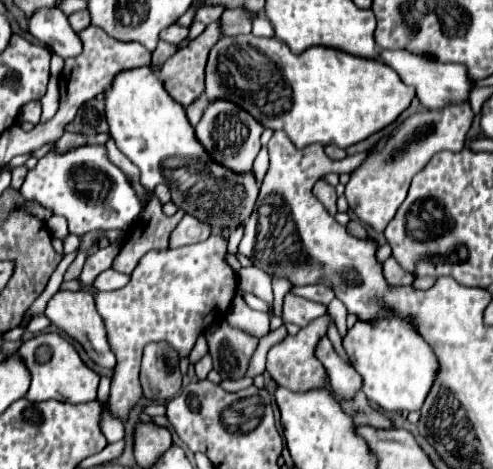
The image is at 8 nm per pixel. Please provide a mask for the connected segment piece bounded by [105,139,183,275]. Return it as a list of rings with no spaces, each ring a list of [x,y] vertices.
[[[109,139],[109,141],[105,143],[105,147],[107,147],[107,151],[109,151],[109,159],[113,159],[113,163],[115,163],[117,167],[121,167],[121,171],[125,171],[125,175],[129,177],[133,189],[137,191],[137,197],[143,201],[143,211],[141,211],[139,219],[137,219],[135,225],[131,227],[131,231],[129,231],[125,243],[121,245],[117,257],[113,259],[113,269],[119,271],[119,273],[129,275],[129,273],[133,271],[133,267],[139,263],[139,259],[141,259],[147,251],[151,251],[151,249],[165,249],[165,247],[167,247],[167,243],[169,243],[169,233],[171,233],[173,227],[181,221],[183,213],[179,211],[179,215],[175,215],[175,217],[167,217],[167,215],[163,215],[159,199],[157,199],[155,195],[149,195],[149,191],[145,191],[145,187],[143,187],[141,181],[139,181],[139,171],[137,171],[137,167],[133,167],[133,163],[131,163],[129,159],[125,159],[125,155],[121,155],[121,151],[119,151],[117,145],[115,145],[115,141]]]

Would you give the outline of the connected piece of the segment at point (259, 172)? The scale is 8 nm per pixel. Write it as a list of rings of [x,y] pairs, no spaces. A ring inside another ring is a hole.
[[[261,147],[259,155],[257,155],[255,163],[253,163],[253,173],[257,175],[257,181],[261,181],[261,179],[263,179],[263,175],[265,175],[265,171],[267,171],[267,167],[269,167],[269,155],[267,155],[267,147]]]

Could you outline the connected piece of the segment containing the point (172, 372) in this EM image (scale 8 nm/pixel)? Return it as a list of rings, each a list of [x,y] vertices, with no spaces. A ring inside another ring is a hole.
[[[151,343],[143,351],[141,363],[143,393],[149,403],[163,403],[181,391],[179,359],[167,343]]]

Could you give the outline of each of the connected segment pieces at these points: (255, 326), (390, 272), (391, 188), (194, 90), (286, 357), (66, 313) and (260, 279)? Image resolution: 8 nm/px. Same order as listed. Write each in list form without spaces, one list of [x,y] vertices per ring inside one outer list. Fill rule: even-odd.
[[[237,295],[233,299],[233,307],[229,309],[227,315],[227,323],[247,335],[253,335],[257,339],[265,337],[271,329],[269,329],[269,315],[267,313],[257,313],[253,309],[249,309],[243,301],[241,295]]]
[[[389,257],[383,263],[383,277],[385,277],[389,287],[407,287],[415,279],[415,275],[409,275],[407,271],[401,271],[401,267],[397,267],[397,261],[393,257]]]
[[[469,103],[445,107],[441,111],[427,111],[411,115],[403,121],[395,133],[381,139],[371,157],[351,173],[351,181],[345,187],[345,197],[351,211],[377,233],[383,233],[387,223],[397,215],[397,209],[407,197],[411,179],[431,161],[437,151],[461,151],[465,145],[465,135],[471,127],[473,111]]]
[[[217,19],[215,23],[209,23],[207,29],[197,39],[189,41],[185,47],[181,47],[175,55],[171,55],[163,63],[159,75],[161,75],[161,79],[165,83],[165,89],[183,107],[193,103],[205,91],[205,65],[207,65],[207,57],[209,57],[209,51],[213,49],[213,43],[217,43],[221,37],[223,37],[223,27],[221,27],[221,19]]]
[[[323,315],[321,319],[315,319],[313,323],[309,323],[309,327],[303,327],[295,337],[289,335],[283,343],[271,347],[271,351],[267,353],[267,371],[269,375],[277,381],[277,385],[289,389],[289,391],[311,391],[311,389],[325,389],[327,385],[327,369],[323,367],[323,363],[317,359],[315,349],[319,345],[319,341],[327,335],[329,325],[335,323],[333,317]]]
[[[57,291],[51,297],[51,301],[49,301],[47,309],[45,309],[45,315],[49,317],[49,321],[55,327],[63,329],[67,335],[71,335],[75,341],[79,341],[83,345],[83,349],[87,351],[87,355],[97,365],[101,365],[105,369],[115,367],[115,355],[109,349],[109,343],[107,343],[107,337],[105,337],[105,325],[101,323],[101,317],[97,315],[91,293],[87,293],[87,291]]]
[[[247,267],[239,269],[237,273],[239,279],[239,289],[243,293],[253,293],[255,297],[263,299],[271,307],[271,316],[273,316],[273,291],[271,291],[271,279],[257,267]]]

